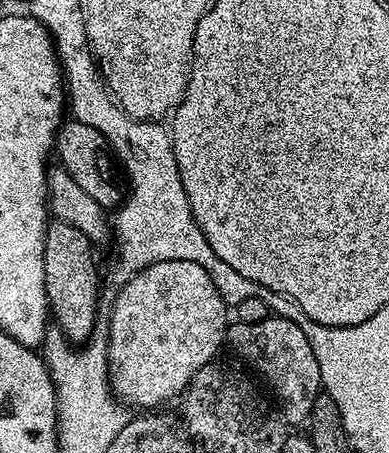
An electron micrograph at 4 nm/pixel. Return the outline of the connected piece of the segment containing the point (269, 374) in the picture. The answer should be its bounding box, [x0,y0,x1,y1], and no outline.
[225,315,323,427]

